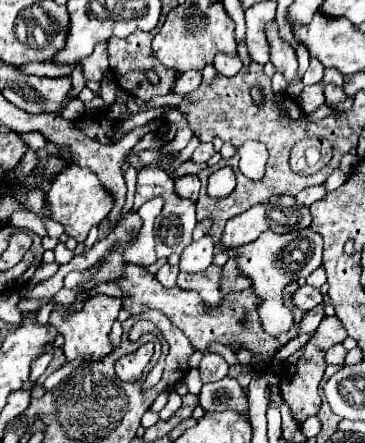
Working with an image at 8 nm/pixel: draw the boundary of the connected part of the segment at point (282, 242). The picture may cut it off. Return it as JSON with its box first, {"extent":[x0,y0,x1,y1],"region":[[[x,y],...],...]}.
{"extent":[229,229,323,337],"region":[[[313,229],[291,231],[285,235],[273,235],[271,231],[261,233],[253,243],[229,249],[229,257],[235,257],[239,273],[251,279],[251,289],[259,297],[257,313],[259,323],[265,333],[277,337],[281,333],[289,333],[293,327],[293,313],[283,303],[283,291],[289,283],[295,283],[299,277],[307,279],[317,267],[321,267],[321,251],[323,239]]]}

